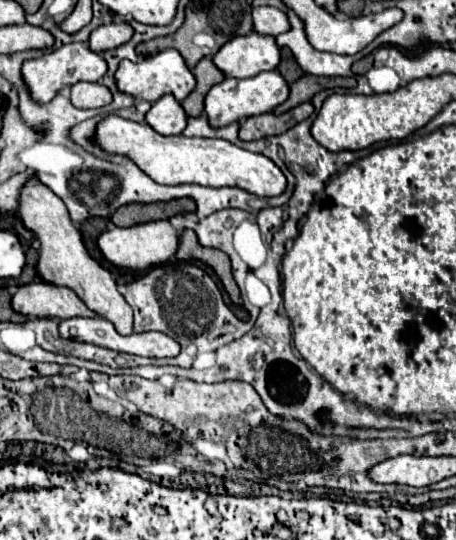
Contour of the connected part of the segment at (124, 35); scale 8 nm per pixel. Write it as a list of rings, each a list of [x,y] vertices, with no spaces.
[[[112,22],[112,24],[104,24],[100,28],[96,28],[92,34],[90,34],[90,48],[94,52],[106,52],[106,50],[112,50],[116,46],[122,46],[126,44],[130,38],[132,38],[134,30],[130,24],[126,22]]]

